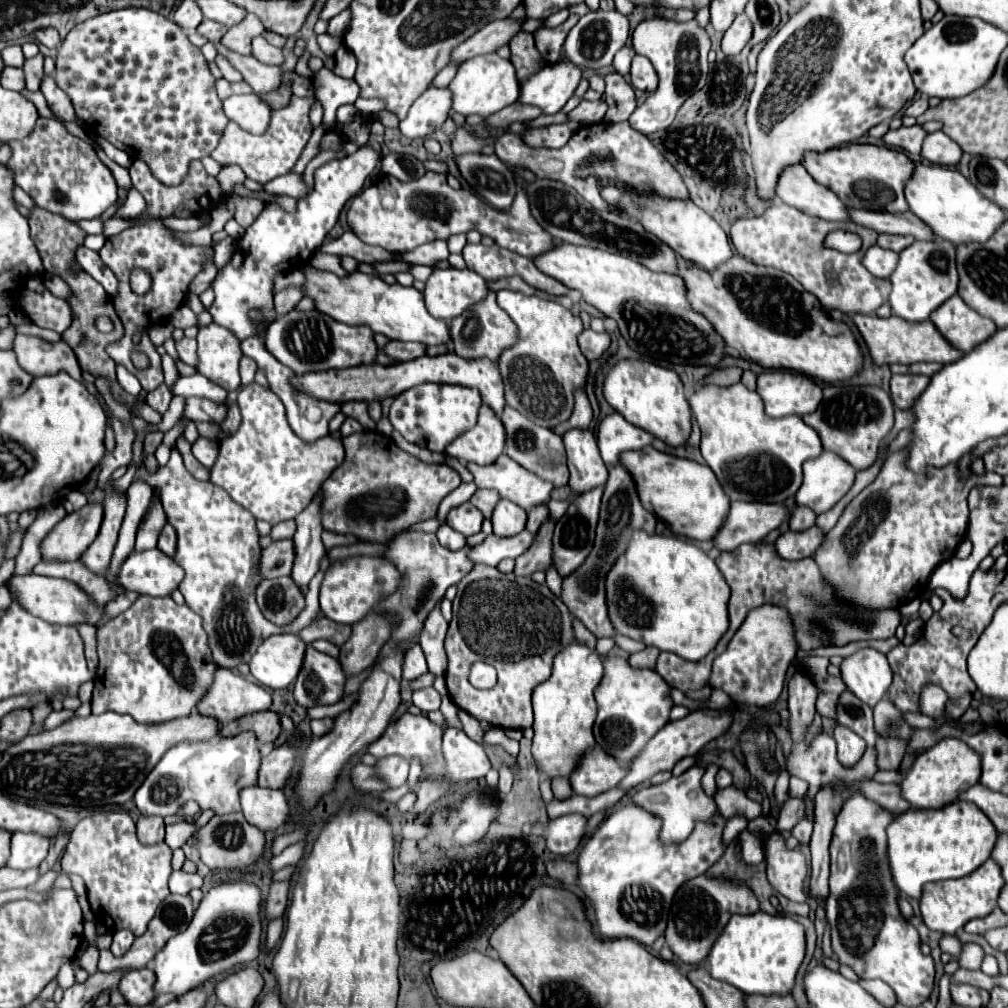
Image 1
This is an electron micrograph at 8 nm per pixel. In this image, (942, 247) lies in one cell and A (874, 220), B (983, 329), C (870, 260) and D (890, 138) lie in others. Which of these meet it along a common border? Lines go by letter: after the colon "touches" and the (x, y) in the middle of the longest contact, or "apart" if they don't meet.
A: touches (925, 240)
B: touches (941, 305)
C: touches (895, 266)
D: apart

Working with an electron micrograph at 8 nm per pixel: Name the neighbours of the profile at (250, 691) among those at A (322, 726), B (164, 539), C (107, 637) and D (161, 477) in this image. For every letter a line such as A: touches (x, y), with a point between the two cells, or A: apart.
A: apart
B: apart
C: touches (208, 689)
D: touches (227, 668)

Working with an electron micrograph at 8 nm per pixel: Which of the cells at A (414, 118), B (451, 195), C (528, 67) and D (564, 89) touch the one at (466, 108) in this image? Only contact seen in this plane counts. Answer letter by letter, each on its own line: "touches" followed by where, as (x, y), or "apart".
A: touches (451, 98)
B: apart
C: touches (514, 70)
D: touches (519, 92)

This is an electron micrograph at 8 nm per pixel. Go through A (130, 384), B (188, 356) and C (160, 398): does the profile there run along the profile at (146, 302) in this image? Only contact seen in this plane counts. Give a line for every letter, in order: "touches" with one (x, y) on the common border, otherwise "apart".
A: touches (133, 374)
B: apart
C: touches (155, 388)

